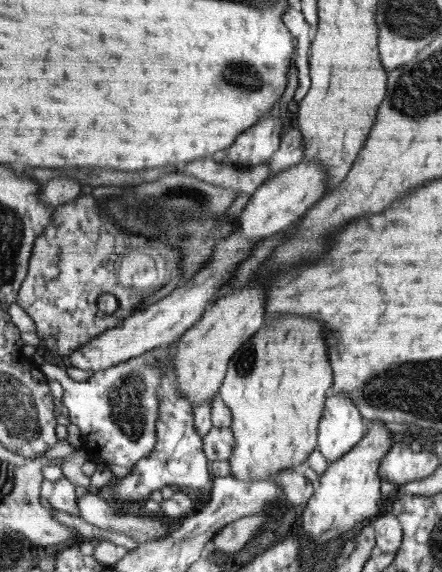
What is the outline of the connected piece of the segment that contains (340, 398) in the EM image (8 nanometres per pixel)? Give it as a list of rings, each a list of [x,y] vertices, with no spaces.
[[[344,391],[327,394],[326,409],[320,422],[319,446],[330,462],[346,455],[366,435],[365,422],[352,399]]]

